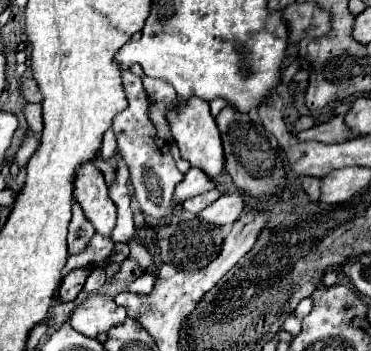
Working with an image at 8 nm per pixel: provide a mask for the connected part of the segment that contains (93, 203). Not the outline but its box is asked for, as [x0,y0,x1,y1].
[75,163,117,237]

